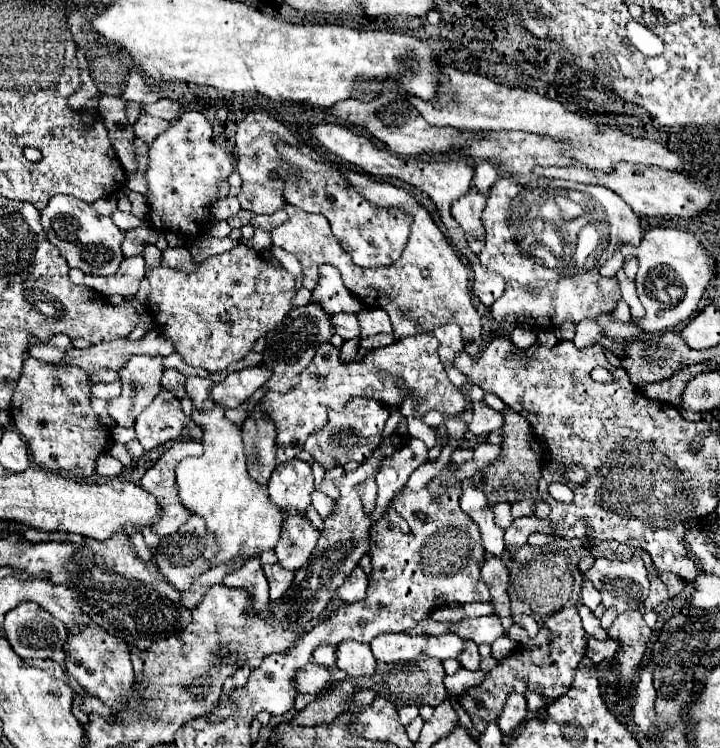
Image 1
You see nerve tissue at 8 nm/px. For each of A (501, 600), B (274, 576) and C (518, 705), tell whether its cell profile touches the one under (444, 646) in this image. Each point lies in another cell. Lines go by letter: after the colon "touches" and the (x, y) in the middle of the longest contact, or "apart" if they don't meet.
A: apart
B: apart
C: apart

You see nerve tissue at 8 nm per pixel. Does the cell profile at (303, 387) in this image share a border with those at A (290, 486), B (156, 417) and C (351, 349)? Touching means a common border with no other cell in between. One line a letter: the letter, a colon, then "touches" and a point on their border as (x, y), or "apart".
A: touches (286, 460)
B: apart
C: touches (343, 359)

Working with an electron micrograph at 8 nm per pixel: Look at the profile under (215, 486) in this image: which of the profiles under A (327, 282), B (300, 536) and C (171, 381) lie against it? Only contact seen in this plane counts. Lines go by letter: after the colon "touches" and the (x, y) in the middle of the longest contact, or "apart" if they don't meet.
A: apart
B: touches (280, 530)
C: apart

